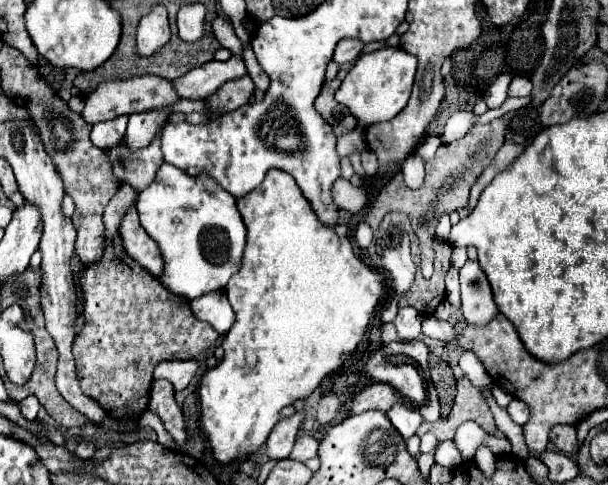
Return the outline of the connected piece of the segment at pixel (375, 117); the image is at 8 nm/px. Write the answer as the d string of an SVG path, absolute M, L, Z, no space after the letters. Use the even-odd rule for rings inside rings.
M383 48L377 52L365 54L355 62L355 66L347 72L345 80L341 82L341 88L337 90L335 98L339 104L347 106L351 110L351 114L363 126L387 122L405 108L405 104L411 96L415 72L417 72L415 56L411 56L409 52L405 52L401 48Z

